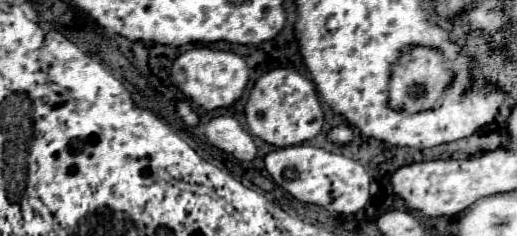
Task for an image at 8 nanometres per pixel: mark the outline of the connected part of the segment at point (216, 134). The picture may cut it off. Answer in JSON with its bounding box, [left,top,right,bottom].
[206,116,256,160]

